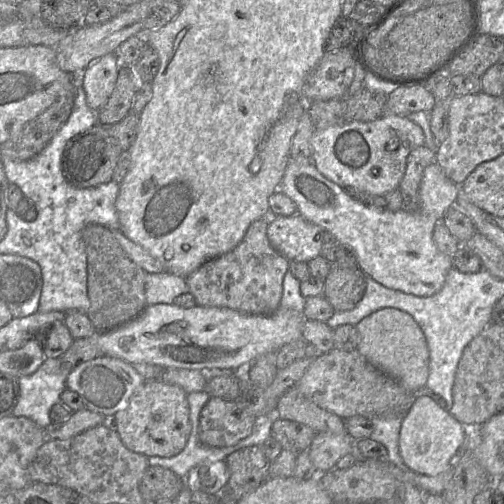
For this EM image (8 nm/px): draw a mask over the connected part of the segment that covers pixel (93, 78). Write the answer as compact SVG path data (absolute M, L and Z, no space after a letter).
M116 52L108 53L91 63L80 75L88 106L98 111L114 90L118 70L122 63Z

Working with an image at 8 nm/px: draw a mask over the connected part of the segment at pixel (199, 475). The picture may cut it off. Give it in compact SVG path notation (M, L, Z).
M225 461L203 462L194 466L187 474L186 488L194 492L221 495L229 478Z

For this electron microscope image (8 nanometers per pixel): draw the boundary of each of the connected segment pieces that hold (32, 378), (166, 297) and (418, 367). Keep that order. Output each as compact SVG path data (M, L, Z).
M48 358L33 374L19 377L19 399L12 416L29 418L43 429L50 426L50 410L60 402L68 374L59 358Z
M170 272L145 273L144 284L146 306L172 304L176 297L189 292L185 278Z
M383 308L363 318L356 326L357 352L375 369L397 381L408 392L418 392L426 385L429 373L429 350L425 336L408 313Z

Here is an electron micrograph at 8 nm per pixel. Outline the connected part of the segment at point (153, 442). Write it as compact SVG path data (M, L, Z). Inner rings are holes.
M146 380L131 396L126 408L109 421L129 450L146 457L172 457L183 450L191 431L187 393L161 380Z

